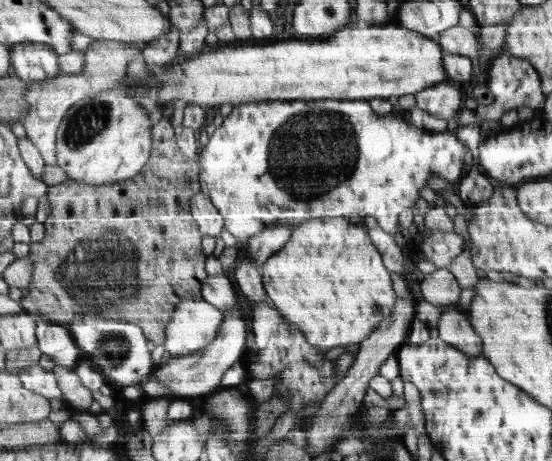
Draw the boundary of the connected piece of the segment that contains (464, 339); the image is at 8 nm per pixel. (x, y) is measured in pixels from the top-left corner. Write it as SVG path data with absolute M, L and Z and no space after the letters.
M457 305L441 306L441 310L438 336L471 357L483 355L483 339L471 324L468 312L461 312Z

